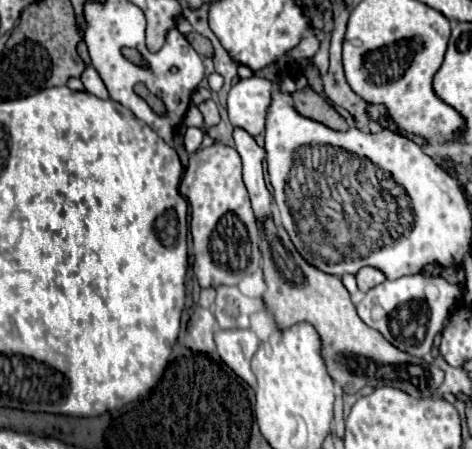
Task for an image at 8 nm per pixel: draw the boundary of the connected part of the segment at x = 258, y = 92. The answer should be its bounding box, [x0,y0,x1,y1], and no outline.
[228,77,272,137]

